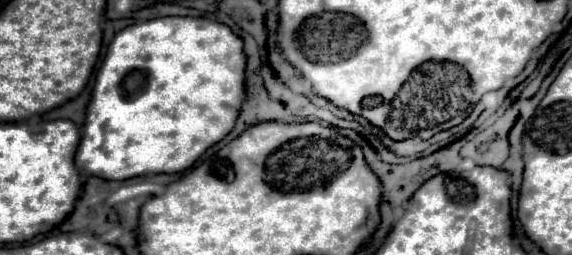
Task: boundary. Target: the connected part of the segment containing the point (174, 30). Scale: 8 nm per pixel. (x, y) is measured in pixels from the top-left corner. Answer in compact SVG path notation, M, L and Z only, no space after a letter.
M160 17L160 19L137 22L118 31L112 43L108 45L106 57L96 73L92 99L86 107L84 131L82 131L78 151L74 157L76 167L88 175L96 175L108 181L122 181L122 179L150 175L150 173L180 173L184 169L190 169L208 147L212 147L214 143L218 143L222 137L226 137L232 131L242 99L244 99L244 67L246 67L246 57L242 53L242 39L236 37L230 31L230 27L209 17Z

